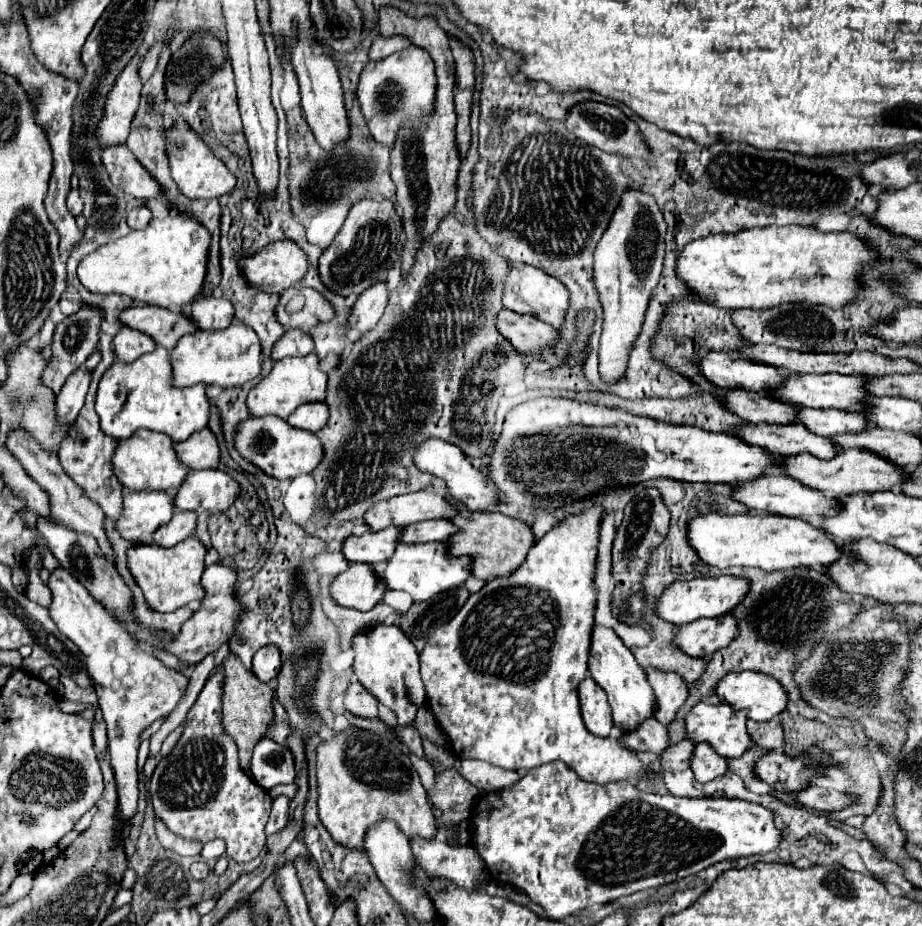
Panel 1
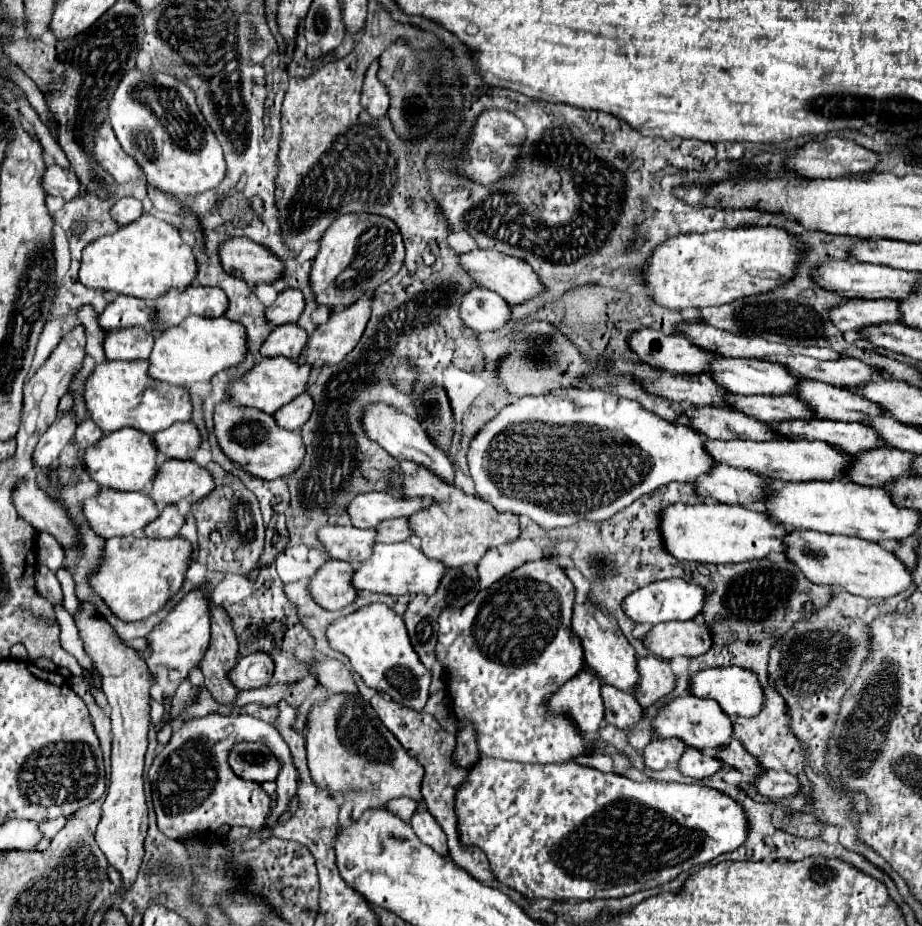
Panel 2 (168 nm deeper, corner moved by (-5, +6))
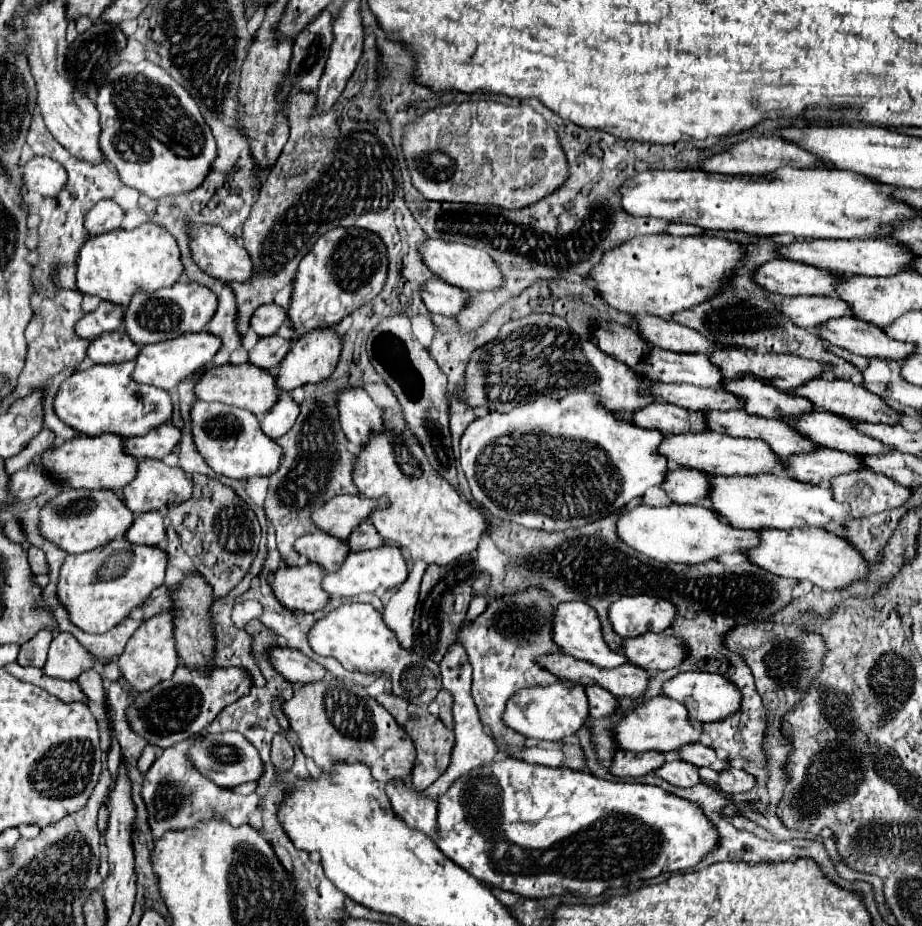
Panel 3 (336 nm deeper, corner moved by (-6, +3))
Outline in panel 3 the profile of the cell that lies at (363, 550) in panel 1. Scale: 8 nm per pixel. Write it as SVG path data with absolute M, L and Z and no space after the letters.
M307 533L301 535L295 543L293 549L307 557L311 563L321 565L323 569L327 569L327 573L333 573L335 569L339 569L339 565L343 563L343 557L347 557L349 549L347 543L337 539L337 537L327 537L327 533Z

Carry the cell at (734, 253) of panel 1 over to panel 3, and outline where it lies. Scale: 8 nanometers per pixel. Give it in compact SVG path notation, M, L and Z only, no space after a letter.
M641 235L603 253L601 261L591 269L589 279L595 283L595 293L617 311L669 319L671 313L691 309L691 305L699 305L699 301L711 297L743 255L743 245L723 237Z

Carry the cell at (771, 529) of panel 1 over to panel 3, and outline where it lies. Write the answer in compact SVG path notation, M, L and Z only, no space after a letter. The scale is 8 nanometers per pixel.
M665 505L623 507L617 513L617 537L635 551L663 563L703 563L723 553L743 553L757 545L759 533L751 529L735 529L719 519L713 509L701 505Z

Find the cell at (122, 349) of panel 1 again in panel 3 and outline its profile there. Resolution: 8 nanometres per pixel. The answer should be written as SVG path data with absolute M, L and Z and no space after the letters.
M103 333L87 349L87 357L93 363L119 363L119 361L133 361L135 353L139 353L139 347L123 333Z

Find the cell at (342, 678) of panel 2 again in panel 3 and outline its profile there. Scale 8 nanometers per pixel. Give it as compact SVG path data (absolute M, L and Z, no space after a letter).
M275 645L269 651L269 659L273 669L289 683L311 683L327 673L319 663L311 661L307 655L287 645Z

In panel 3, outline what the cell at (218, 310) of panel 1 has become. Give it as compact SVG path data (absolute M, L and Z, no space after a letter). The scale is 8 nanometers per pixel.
M177 281L171 287L157 289L153 293L137 291L131 297L131 303L123 309L123 329L131 337L131 341L139 347L149 343L159 343L167 339L175 339L183 333L197 333L205 329L207 321L211 321L215 313L215 293L199 283L183 283Z

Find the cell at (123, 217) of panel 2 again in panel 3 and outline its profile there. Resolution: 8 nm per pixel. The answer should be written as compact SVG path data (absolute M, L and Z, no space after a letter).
M101 199L97 205L93 205L87 211L85 217L85 229L91 233L91 237L119 229L123 221L123 209L113 201L113 199Z

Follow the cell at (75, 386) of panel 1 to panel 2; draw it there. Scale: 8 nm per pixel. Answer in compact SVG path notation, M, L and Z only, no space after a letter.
M68 410L64 412L62 416L58 416L54 420L54 424L50 426L50 430L46 430L40 438L40 442L36 444L36 450L34 450L34 464L38 466L50 466L58 460L62 448L70 442L72 434L76 430L76 414L74 410Z

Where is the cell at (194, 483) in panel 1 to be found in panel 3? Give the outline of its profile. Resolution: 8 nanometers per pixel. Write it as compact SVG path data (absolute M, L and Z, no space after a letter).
M141 459L135 479L129 485L125 485L123 491L121 491L123 503L135 515L183 503L187 495L191 495L191 479L189 479L189 475L183 473L183 469L179 469L179 467L169 467L169 465L165 465L163 461L157 461L157 459Z

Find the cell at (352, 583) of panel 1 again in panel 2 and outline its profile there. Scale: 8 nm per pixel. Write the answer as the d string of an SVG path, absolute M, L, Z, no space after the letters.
M342 560L326 562L310 582L310 592L316 602L326 610L342 610L358 598L358 590L352 584L352 564Z

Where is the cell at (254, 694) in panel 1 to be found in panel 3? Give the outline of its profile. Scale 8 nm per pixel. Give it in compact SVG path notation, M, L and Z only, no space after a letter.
M199 573L187 575L181 583L177 583L175 589L171 589L173 599L173 621L175 621L175 645L179 657L187 663L187 667L195 669L209 669L211 667L211 645L213 641L213 629L211 629L211 615L209 607L213 601L213 589Z

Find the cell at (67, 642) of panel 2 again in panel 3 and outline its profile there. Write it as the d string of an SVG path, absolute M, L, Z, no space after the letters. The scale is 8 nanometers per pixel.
M169 611L151 617L145 621L133 637L127 641L125 651L113 661L113 667L103 667L101 675L107 681L119 681L121 677L135 689L135 691L145 691L155 687L159 681L165 681L167 677L173 677L175 667L177 667L177 651L175 651L175 639L173 639L173 617Z

